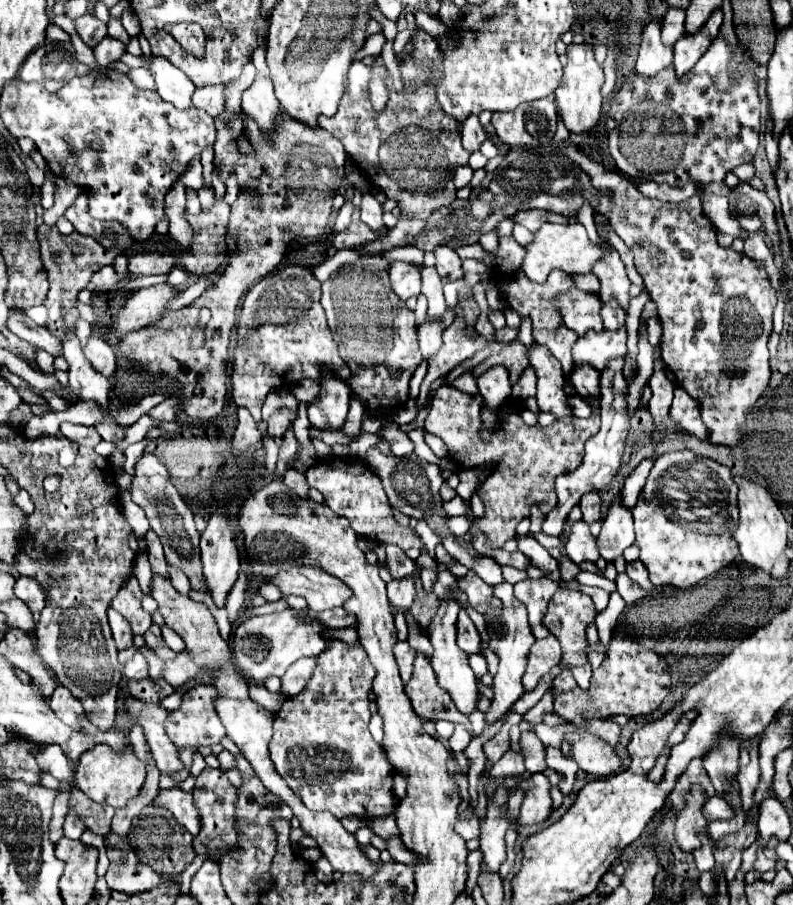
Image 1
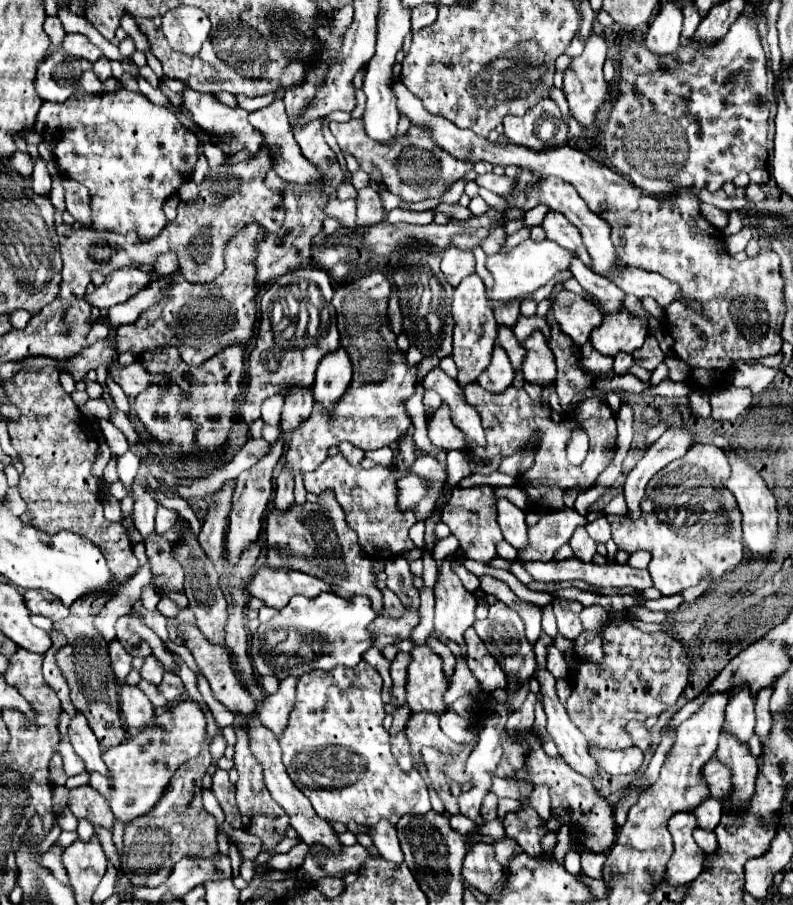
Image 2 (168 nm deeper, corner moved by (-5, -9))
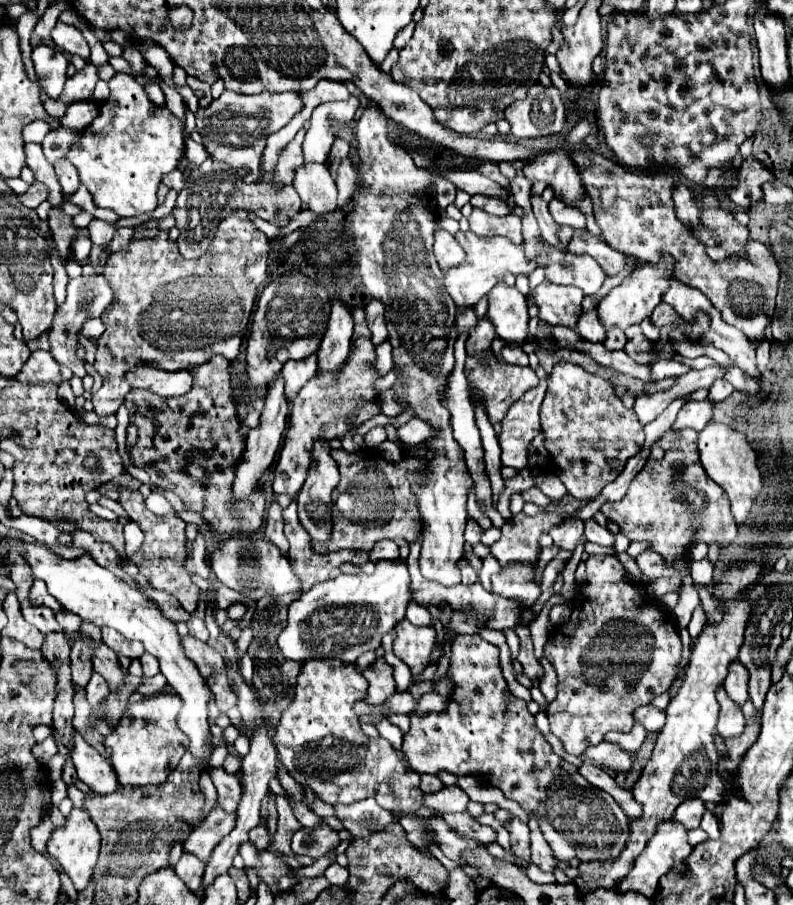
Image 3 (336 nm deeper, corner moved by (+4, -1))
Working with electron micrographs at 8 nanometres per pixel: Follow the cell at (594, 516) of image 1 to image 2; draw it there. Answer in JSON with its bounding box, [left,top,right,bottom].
[586,520,610,542]

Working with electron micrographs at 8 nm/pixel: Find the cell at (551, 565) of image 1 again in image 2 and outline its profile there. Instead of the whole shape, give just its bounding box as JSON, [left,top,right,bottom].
[498,498,528,550]

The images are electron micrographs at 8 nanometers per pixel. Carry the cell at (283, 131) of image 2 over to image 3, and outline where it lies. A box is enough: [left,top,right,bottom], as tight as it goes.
[293,164,337,216]

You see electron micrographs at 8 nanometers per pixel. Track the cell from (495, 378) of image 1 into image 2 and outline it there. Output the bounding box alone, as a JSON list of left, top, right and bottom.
[478,346,514,394]

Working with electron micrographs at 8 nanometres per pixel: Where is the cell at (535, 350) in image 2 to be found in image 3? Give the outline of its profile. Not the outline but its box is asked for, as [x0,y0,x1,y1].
[487,282,527,344]

